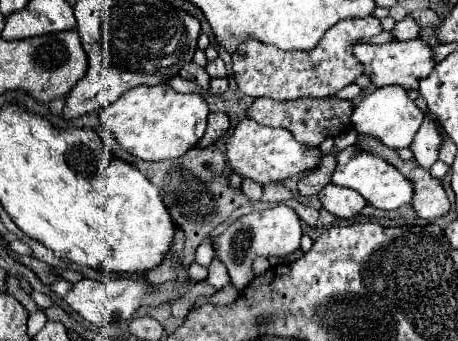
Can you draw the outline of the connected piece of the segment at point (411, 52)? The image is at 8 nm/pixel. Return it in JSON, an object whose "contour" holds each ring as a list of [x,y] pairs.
{"contour":[[[408,40],[408,42],[388,42],[388,44],[356,44],[354,46],[354,56],[358,62],[364,66],[364,74],[372,80],[374,86],[388,86],[388,84],[398,84],[404,90],[418,90],[418,80],[426,78],[428,72],[436,66],[430,60],[432,48],[426,46],[422,40]]]}

